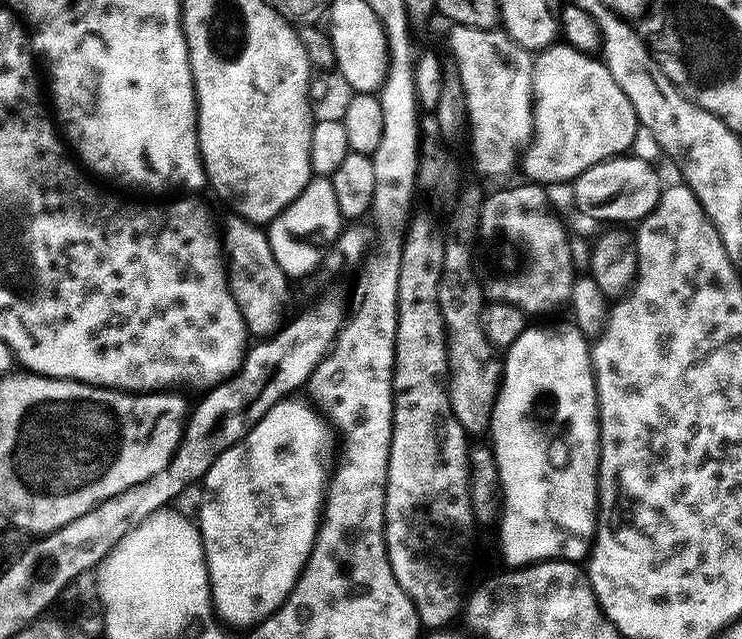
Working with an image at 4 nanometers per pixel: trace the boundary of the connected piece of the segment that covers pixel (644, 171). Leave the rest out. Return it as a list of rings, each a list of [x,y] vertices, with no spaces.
[[[633,154],[613,156],[611,160],[603,160],[594,166],[590,166],[590,170],[586,170],[571,181],[572,200],[576,203],[577,210],[585,212],[592,220],[612,220],[608,222],[628,222],[624,220],[633,220],[633,222],[639,222],[644,217],[649,216],[660,201],[662,183],[660,184],[660,176],[654,169],[656,168],[651,163]]]

